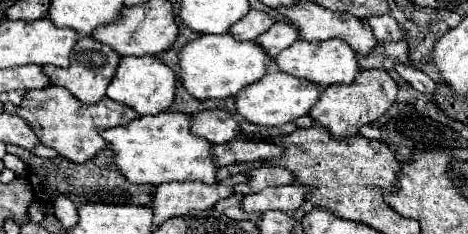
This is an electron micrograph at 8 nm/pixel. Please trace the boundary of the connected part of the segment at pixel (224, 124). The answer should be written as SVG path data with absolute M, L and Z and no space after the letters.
M202 110L192 114L190 130L192 134L208 140L210 144L230 142L240 134L238 122L232 118L232 114L224 110Z

